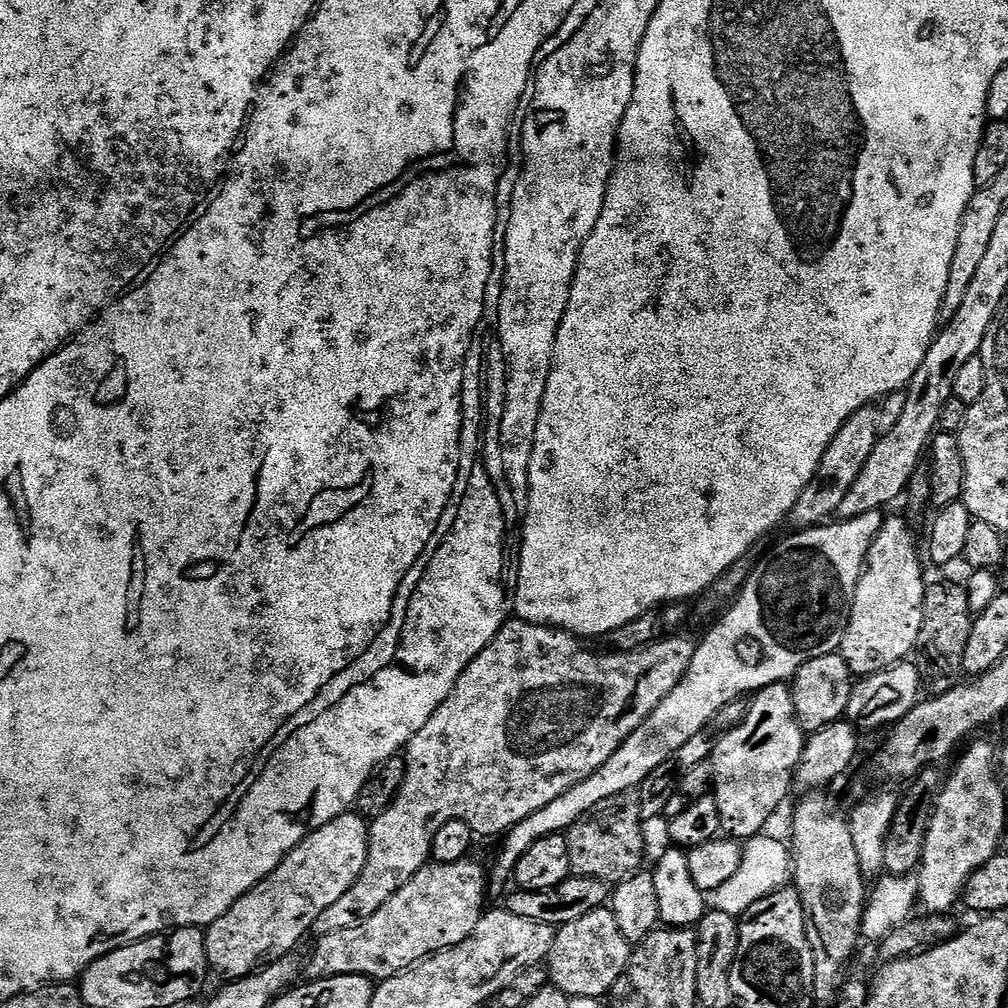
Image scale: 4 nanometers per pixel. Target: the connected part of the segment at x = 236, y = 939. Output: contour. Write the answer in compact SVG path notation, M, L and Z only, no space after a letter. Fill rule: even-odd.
M349 810L308 835L265 880L238 898L222 918L207 925L204 941L209 969L231 982L252 975L269 957L280 960L295 953L296 943L312 932L318 914L334 906L362 874L369 831L369 821Z

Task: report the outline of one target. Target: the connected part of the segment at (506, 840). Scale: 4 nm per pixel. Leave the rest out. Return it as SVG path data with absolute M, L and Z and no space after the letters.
M878 511L862 514L853 520L825 522L814 528L793 531L793 536L786 537L761 564L757 563L739 595L731 601L728 609L732 609L715 621L717 624L705 634L704 641L701 639L697 643L696 653L682 682L678 682L669 696L658 702L658 710L654 710L654 714L650 714L650 718L646 718L646 722L642 722L642 726L638 726L638 730L634 730L634 734L630 734L630 738L626 738L626 742L614 750L610 762L590 774L590 778L578 782L578 786L566 790L566 794L554 798L550 806L542 806L542 810L530 814L530 818L504 833L499 841L500 853L496 856L496 865L490 868L491 895L505 895L504 883L513 879L518 858L522 858L522 854L526 854L534 842L547 836L567 833L587 812L594 810L598 802L606 802L606 798L614 798L614 794L639 789L644 780L650 778L650 774L663 763L671 761L690 738L707 729L728 703L761 692L771 684L791 681L798 669L810 662L810 658L822 658L831 652L839 653L842 638L846 638L846 626L850 626L854 594L866 567L868 551L885 519L885 513Z

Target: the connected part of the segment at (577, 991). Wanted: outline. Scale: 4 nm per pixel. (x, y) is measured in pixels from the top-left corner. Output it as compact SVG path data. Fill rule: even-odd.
M605 906L578 918L578 922L556 928L556 937L546 961L551 987L562 990L568 997L604 998L612 991L632 958L633 945L618 930L611 907Z

